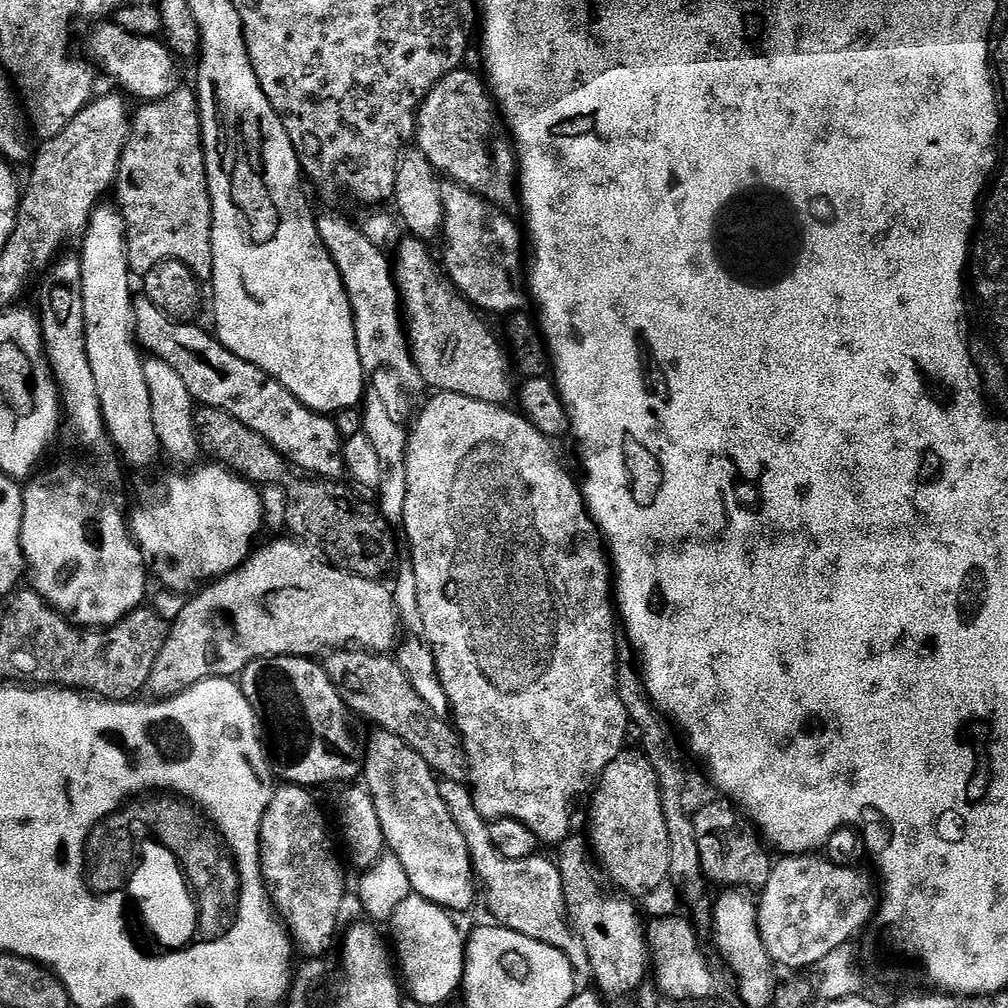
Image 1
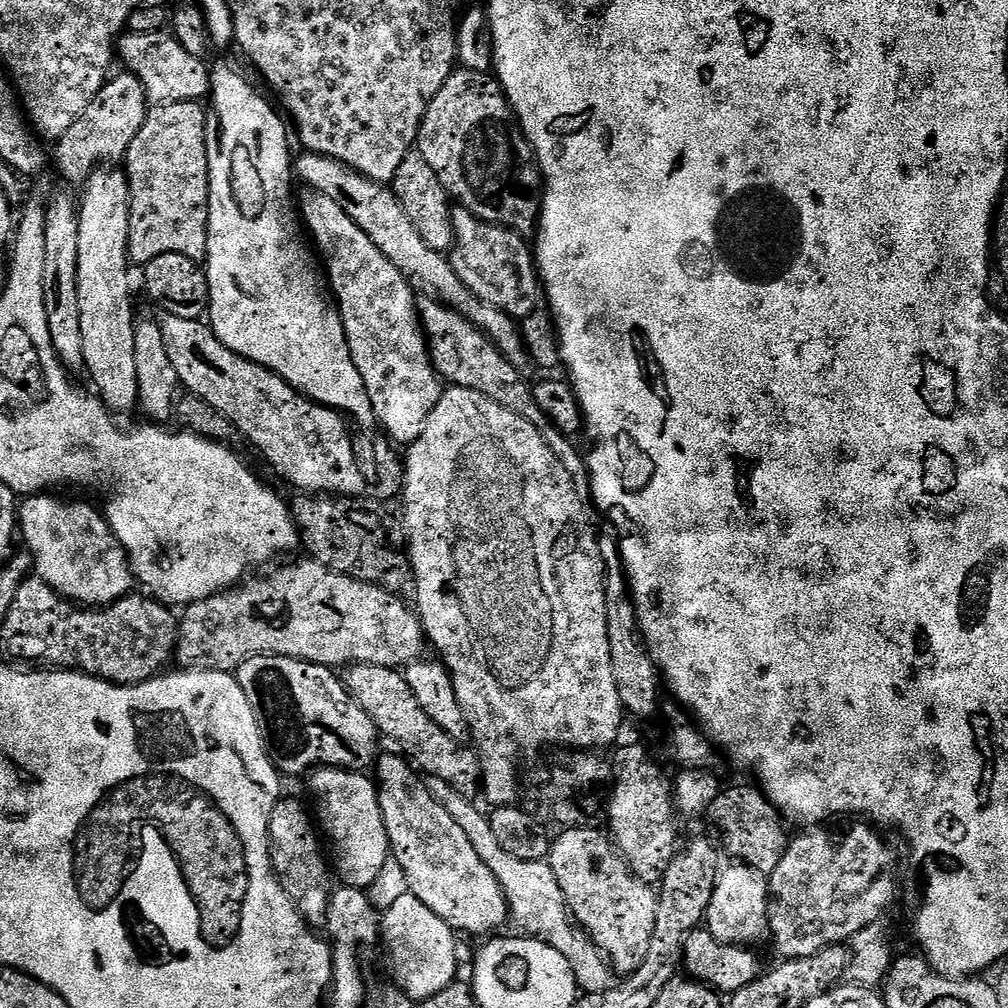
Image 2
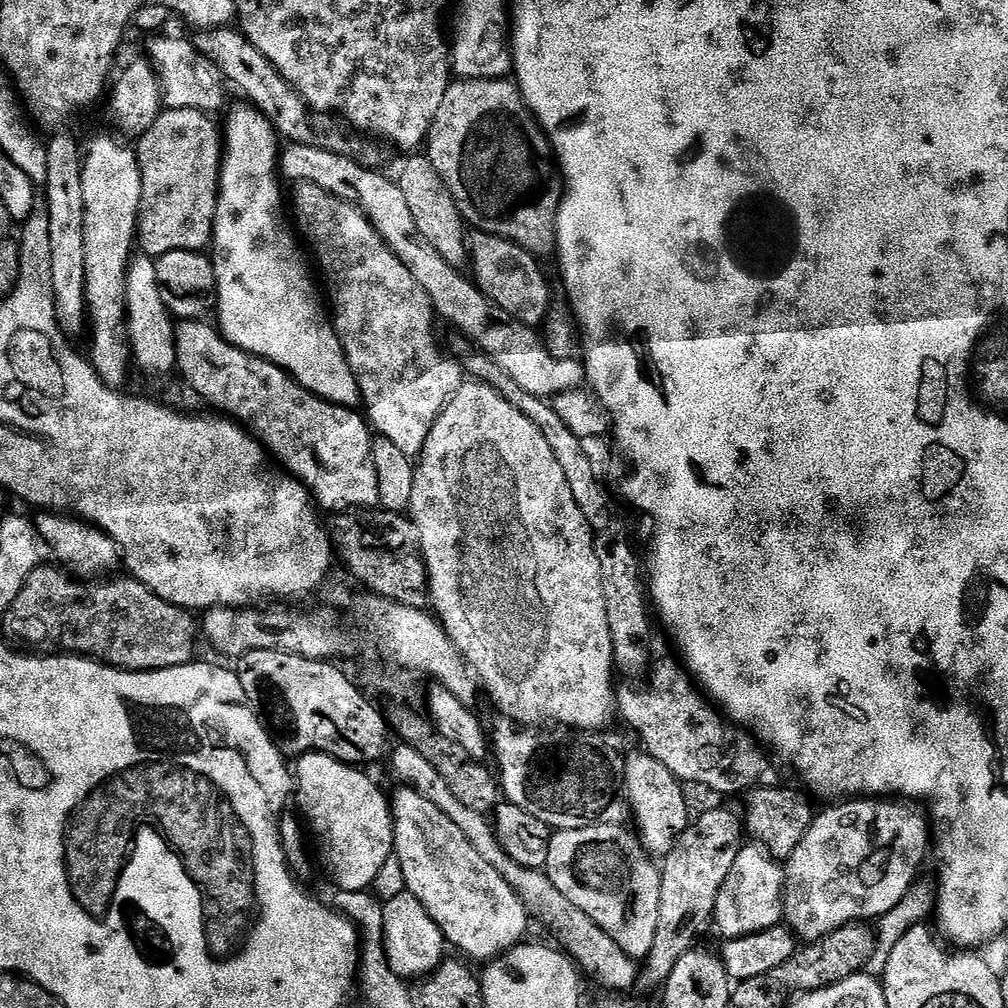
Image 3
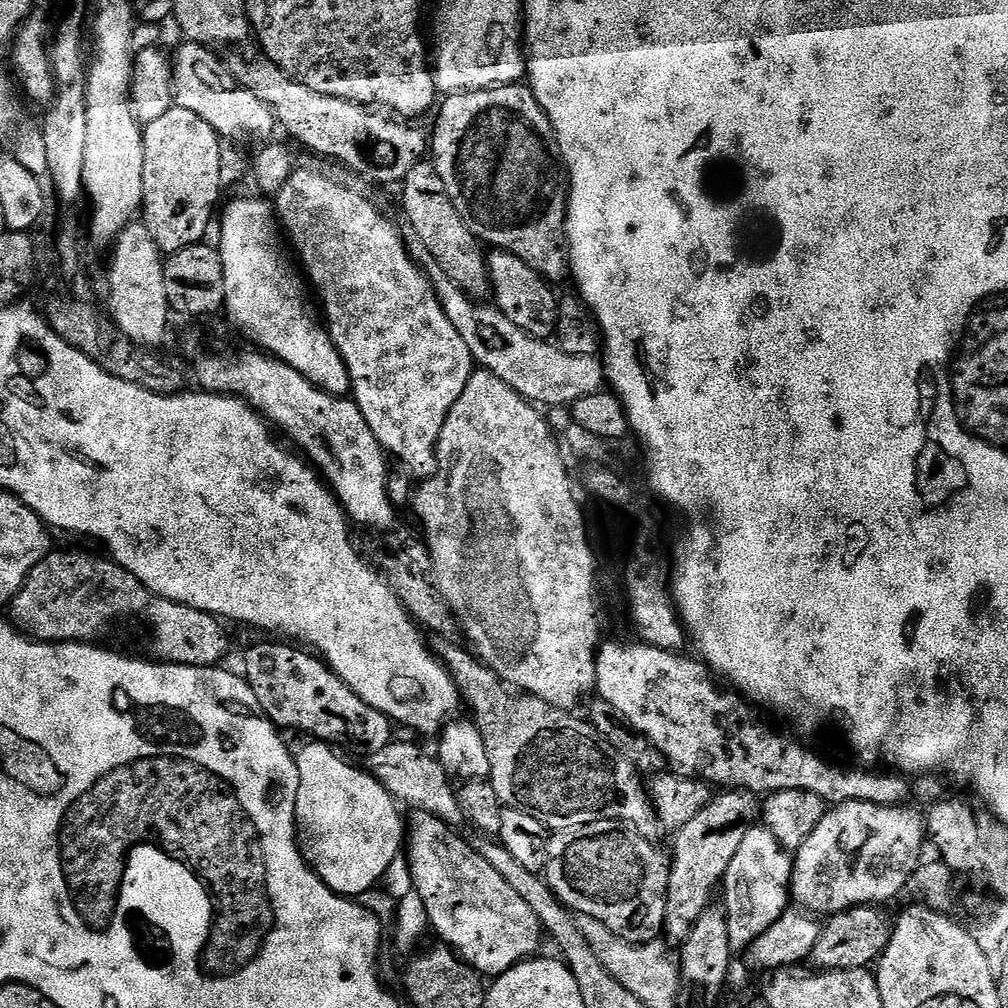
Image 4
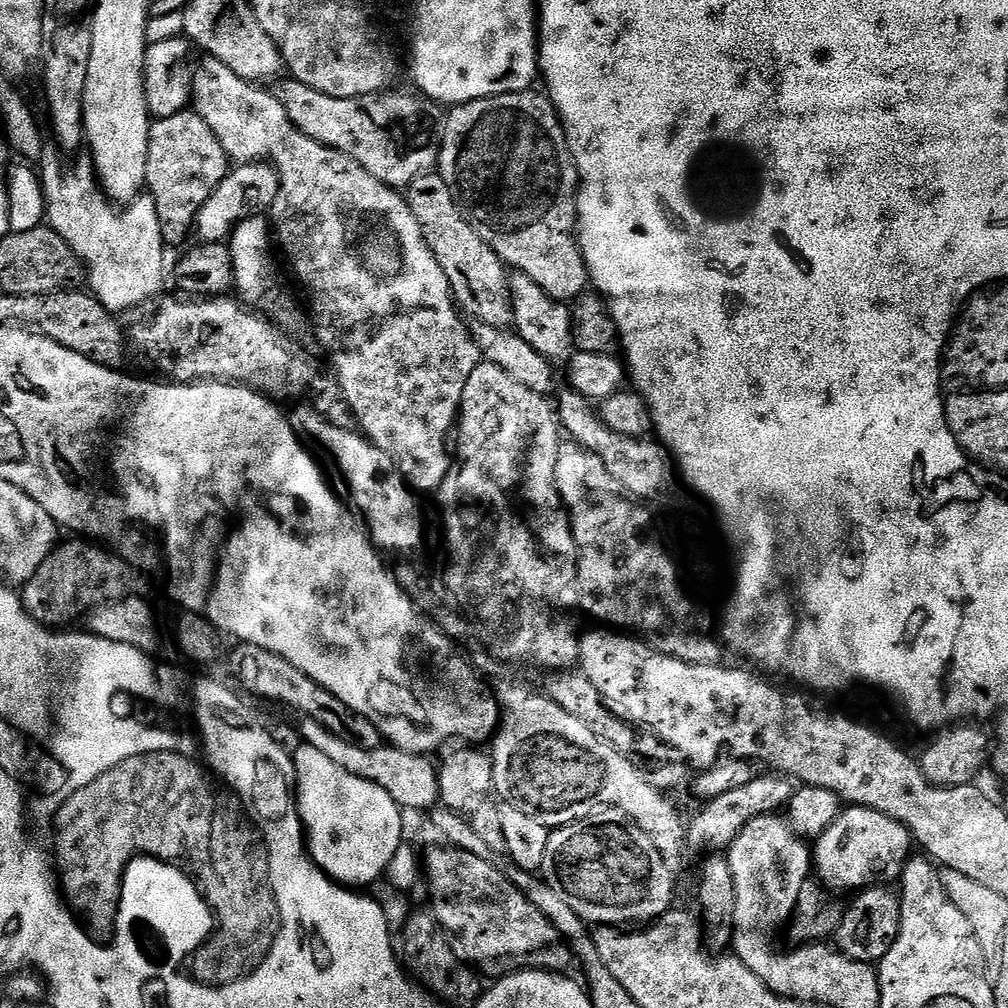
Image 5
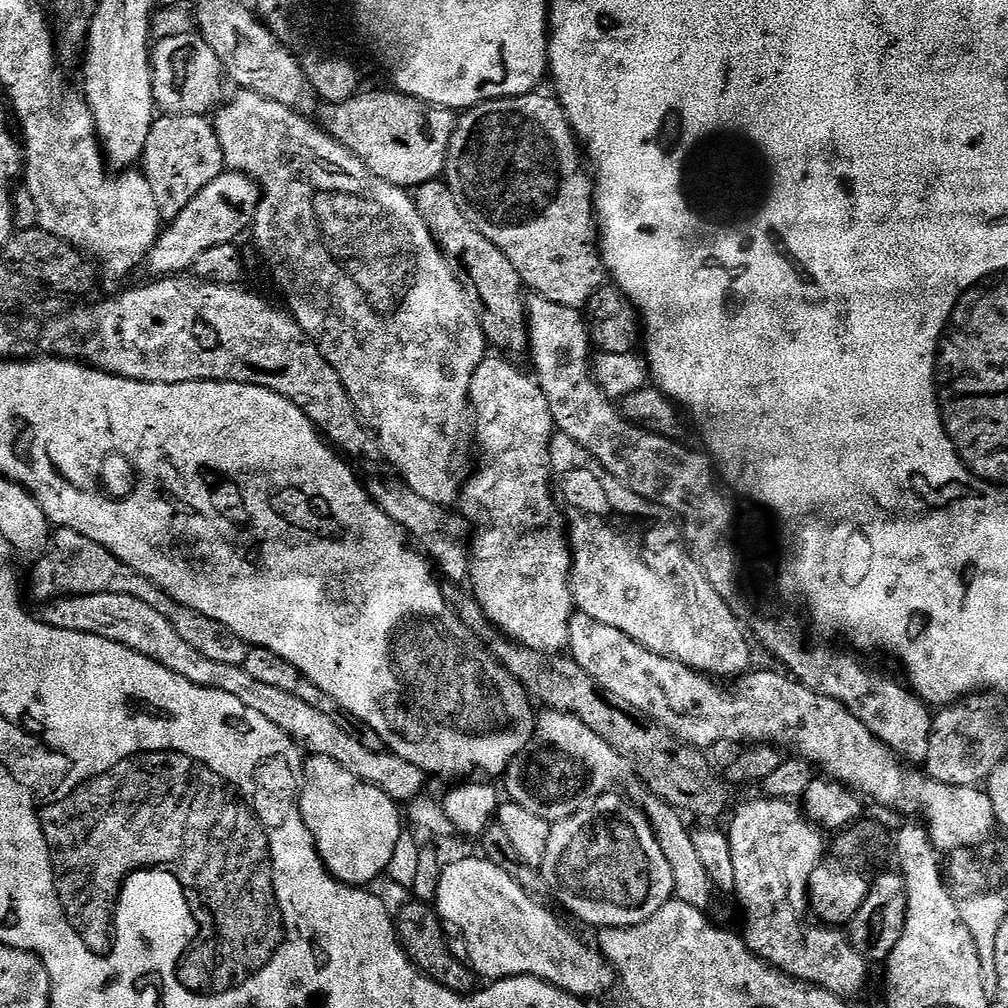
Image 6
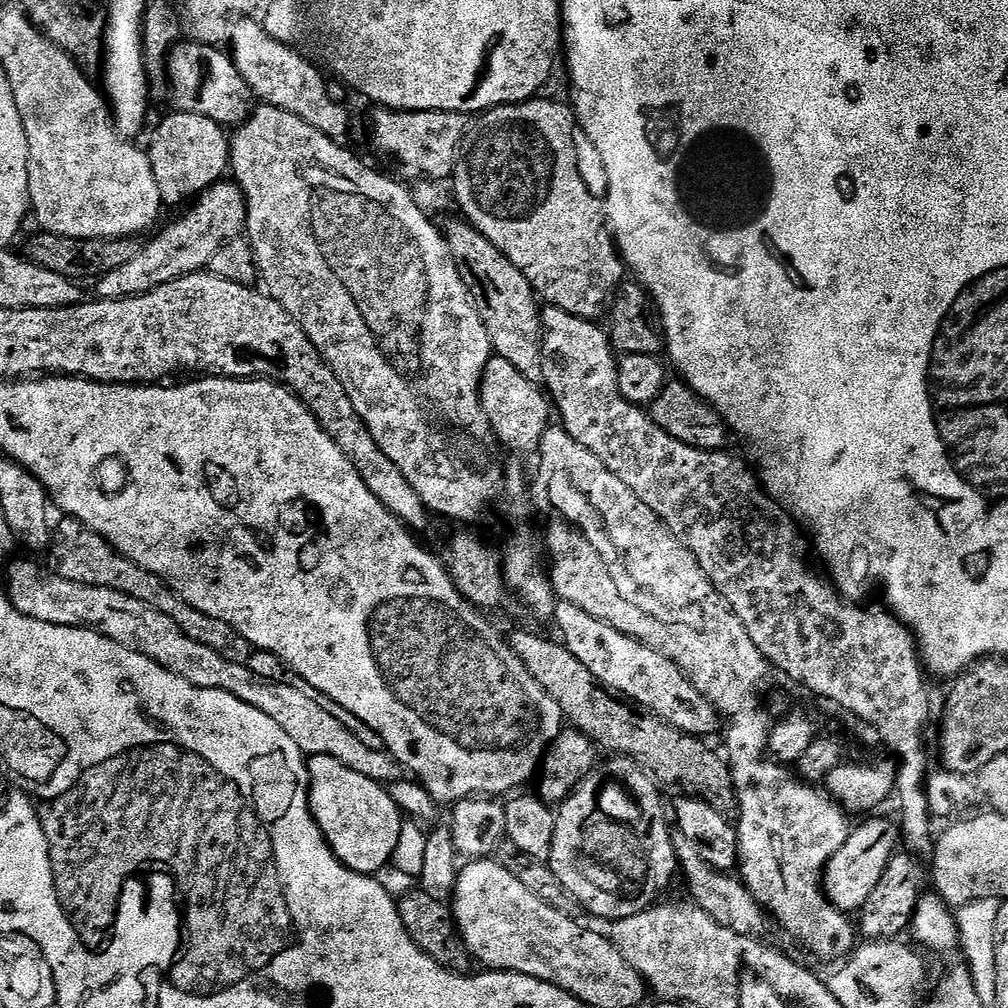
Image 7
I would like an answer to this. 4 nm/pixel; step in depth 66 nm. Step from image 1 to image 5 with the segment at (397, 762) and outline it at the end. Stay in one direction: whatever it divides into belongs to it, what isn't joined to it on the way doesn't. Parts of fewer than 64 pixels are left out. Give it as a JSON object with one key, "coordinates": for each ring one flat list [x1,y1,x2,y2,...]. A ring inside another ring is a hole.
{"coordinates":[[440,848,430,849,428,856,426,852,426,883,430,908,445,932,453,937,460,936,459,947,473,965,481,964,492,978,524,969,561,974,569,971,568,967,574,964,571,948,561,941,560,932,554,930,551,922,506,879,500,869,469,852]]}

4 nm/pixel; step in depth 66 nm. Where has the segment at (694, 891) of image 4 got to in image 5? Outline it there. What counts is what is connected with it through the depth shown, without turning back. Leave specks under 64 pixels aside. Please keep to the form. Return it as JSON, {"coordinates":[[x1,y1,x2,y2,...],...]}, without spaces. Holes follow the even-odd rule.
{"coordinates":[[779,773,757,775,753,782,746,786,740,786,735,790,727,791,726,794,718,795,713,800,707,801,698,816,688,824,688,844,693,850,706,850,705,852,722,852,731,847,736,841,738,834,753,821,754,818,771,815,784,807,795,792,795,783]]}

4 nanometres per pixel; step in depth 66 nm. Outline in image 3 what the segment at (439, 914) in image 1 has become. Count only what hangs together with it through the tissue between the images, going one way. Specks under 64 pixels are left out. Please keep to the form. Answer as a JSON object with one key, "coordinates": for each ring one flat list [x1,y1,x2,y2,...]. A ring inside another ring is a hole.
{"coordinates":[[407,890,397,897,388,899,383,908,383,938,387,962,394,974,405,980,417,980,434,971,443,963,446,941,437,926,429,916,429,912]]}

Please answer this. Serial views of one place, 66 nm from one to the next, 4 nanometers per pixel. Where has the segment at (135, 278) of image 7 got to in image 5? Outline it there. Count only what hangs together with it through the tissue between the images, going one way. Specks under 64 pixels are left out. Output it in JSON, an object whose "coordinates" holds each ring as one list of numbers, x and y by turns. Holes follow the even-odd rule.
{"coordinates":[[257,162,254,164,241,164,233,167,229,171,226,178,222,178,222,182,210,194,210,198,206,200,206,206,202,206,202,210,196,216,194,225,195,235,200,235,199,239,206,244,219,244,227,241,232,235,232,231,240,225,244,220,253,214,263,213,265,210,271,209,272,203,280,196,280,179,276,173,276,169,268,162]]}

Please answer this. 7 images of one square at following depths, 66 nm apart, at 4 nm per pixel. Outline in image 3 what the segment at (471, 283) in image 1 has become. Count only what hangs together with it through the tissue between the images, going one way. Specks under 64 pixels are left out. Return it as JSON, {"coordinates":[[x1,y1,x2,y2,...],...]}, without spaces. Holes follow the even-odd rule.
{"coordinates":[[473,231,468,250,470,253,471,279,475,280,477,288,490,298,506,314,518,318,518,322,529,326,543,325,550,309,553,307,552,292,548,289,548,280,540,269,541,261,528,253,522,246,510,242,506,238,498,238,494,234]]}

